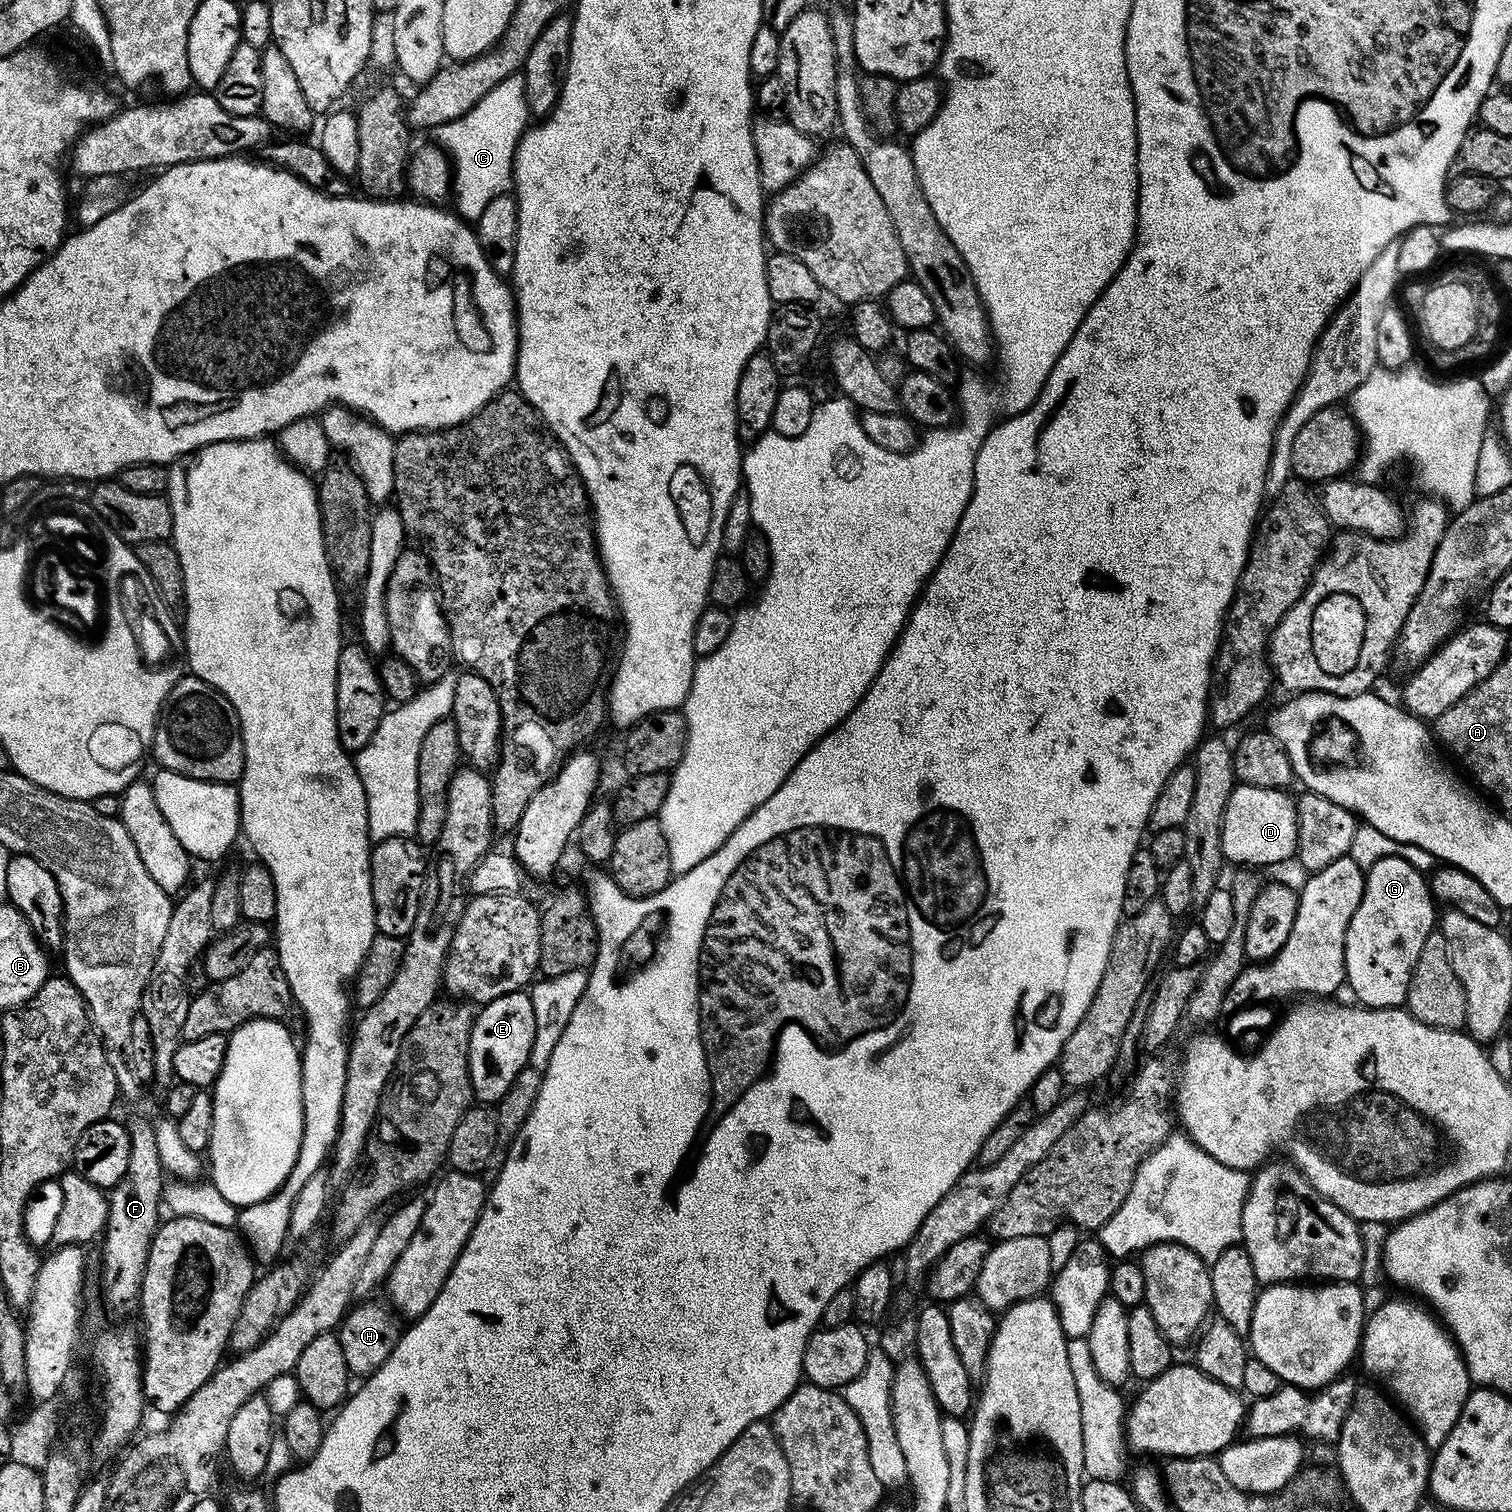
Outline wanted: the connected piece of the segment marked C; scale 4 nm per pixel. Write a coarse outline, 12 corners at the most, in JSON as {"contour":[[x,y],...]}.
{"contour":[[507,80],[434,130],[455,170],[461,219],[511,191],[529,120]]}

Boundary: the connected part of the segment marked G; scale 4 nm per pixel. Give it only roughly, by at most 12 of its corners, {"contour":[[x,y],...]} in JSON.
{"contour":[[1367,869],[1344,943],[1363,1007],[1399,1008],[1438,924],[1421,869]]}

